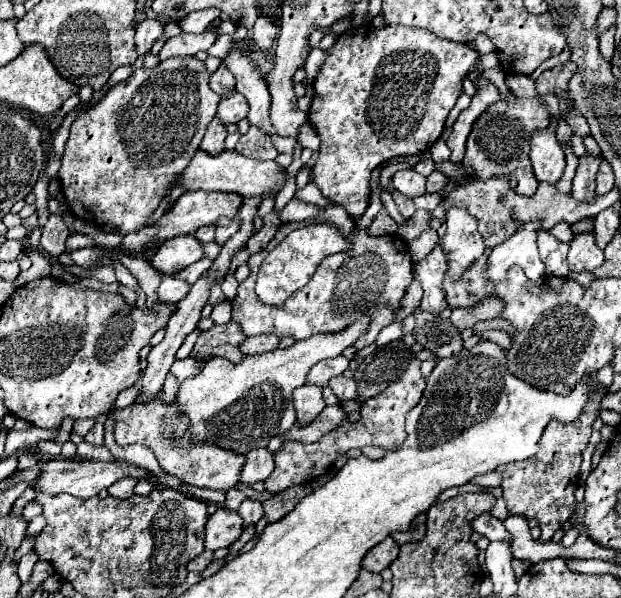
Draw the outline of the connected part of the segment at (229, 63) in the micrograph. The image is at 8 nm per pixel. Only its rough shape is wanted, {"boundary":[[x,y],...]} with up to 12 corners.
{"boundary":[[238,46],[222,58],[248,100],[250,124],[276,134],[260,68]]}

